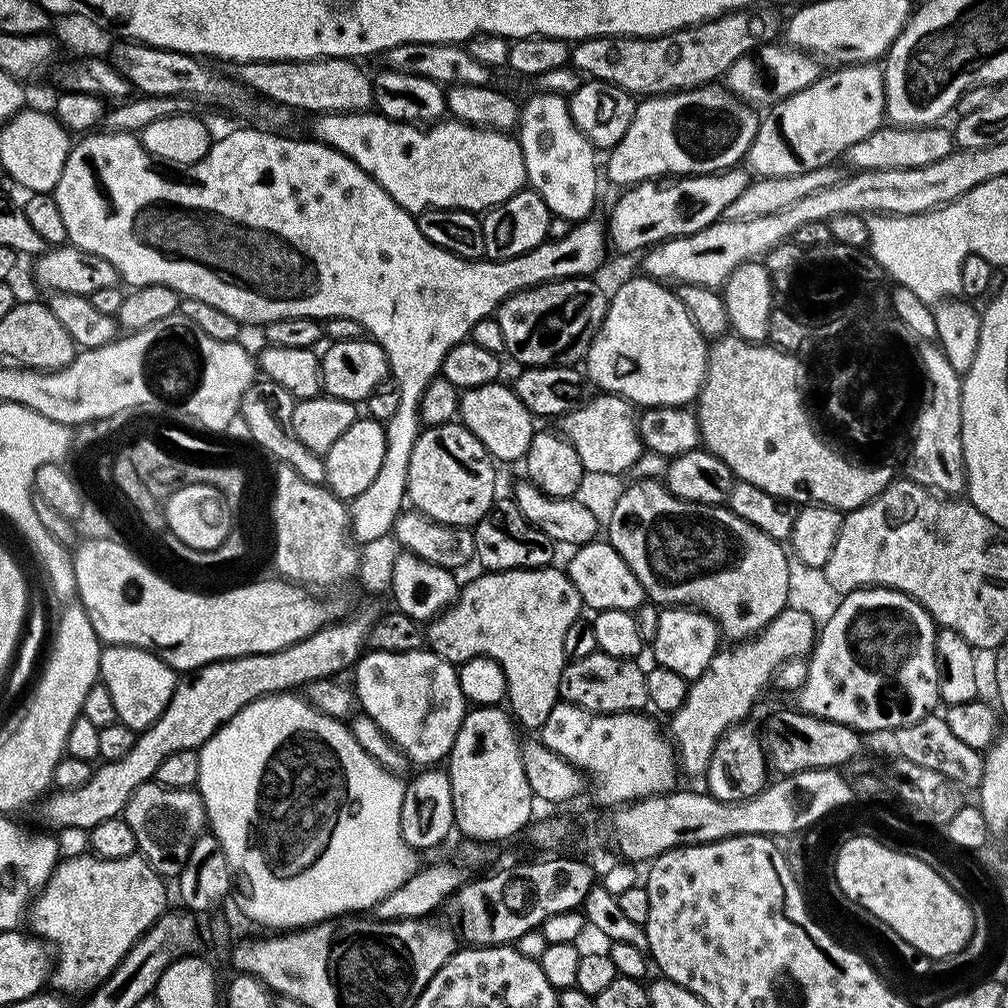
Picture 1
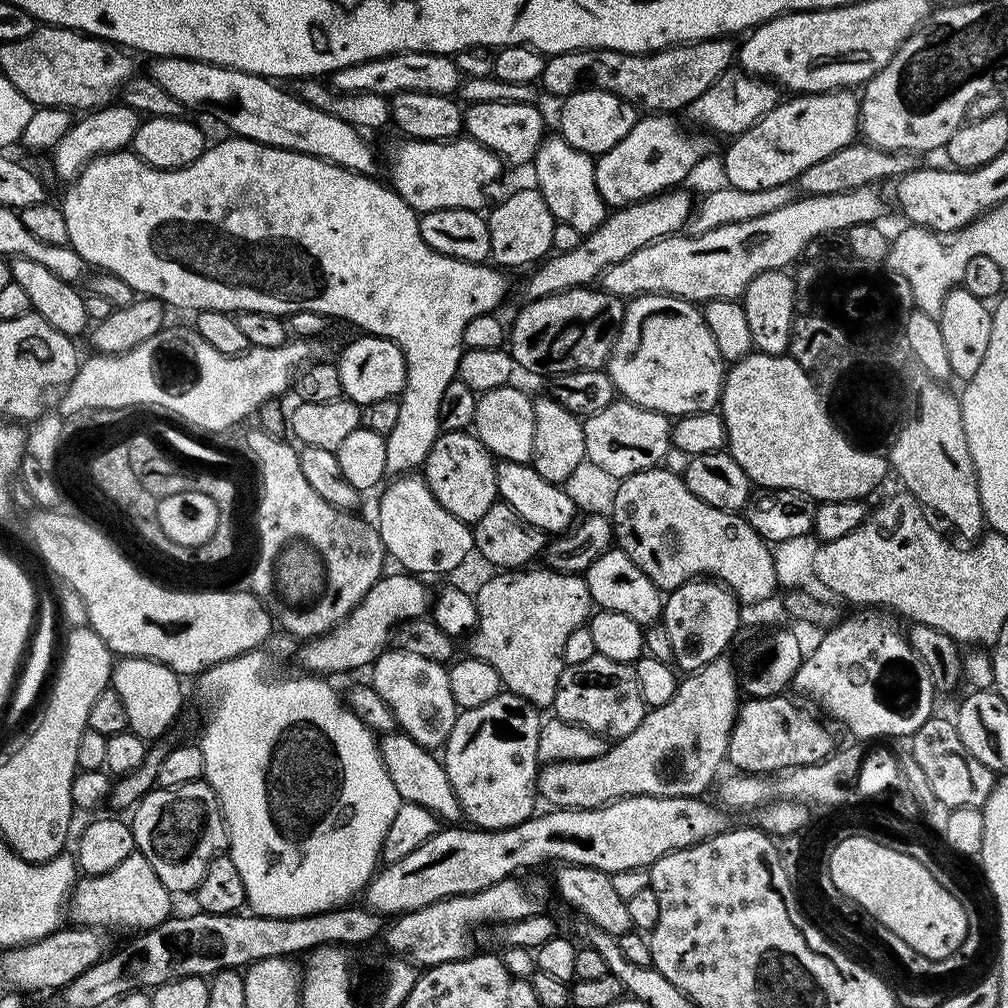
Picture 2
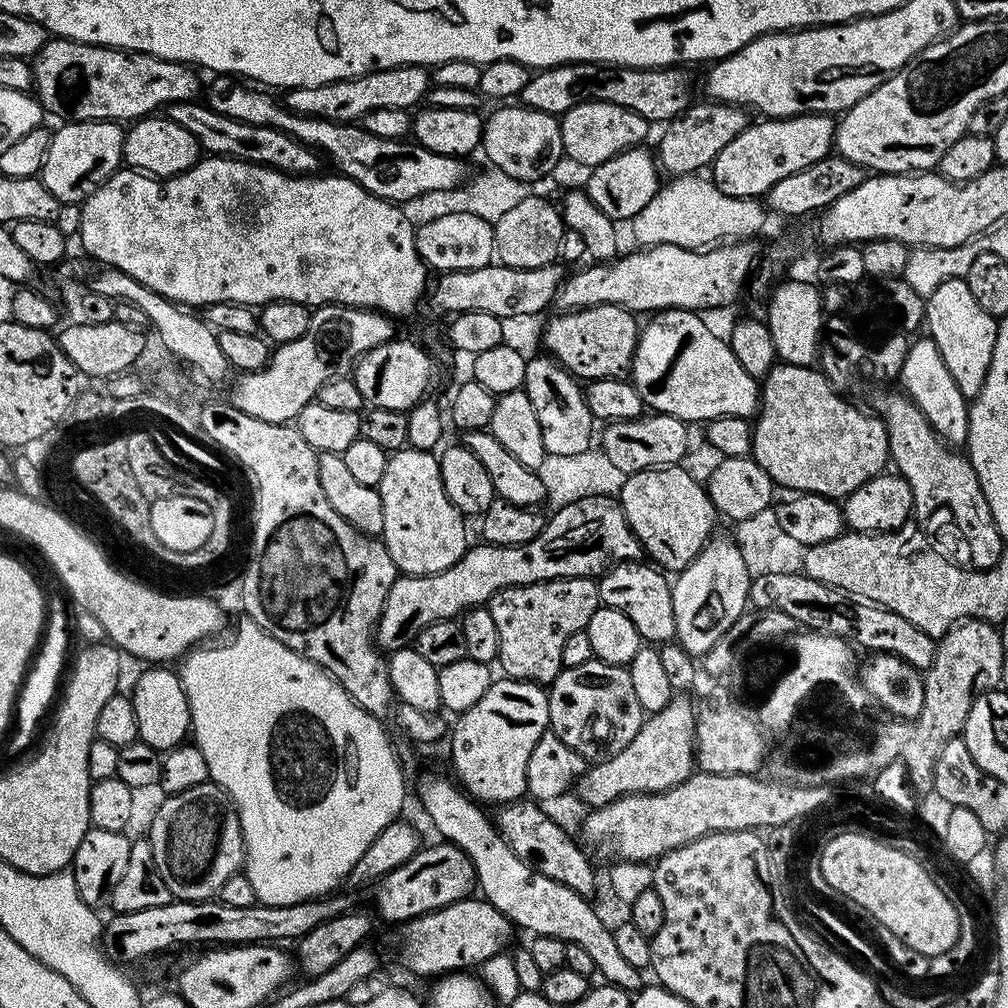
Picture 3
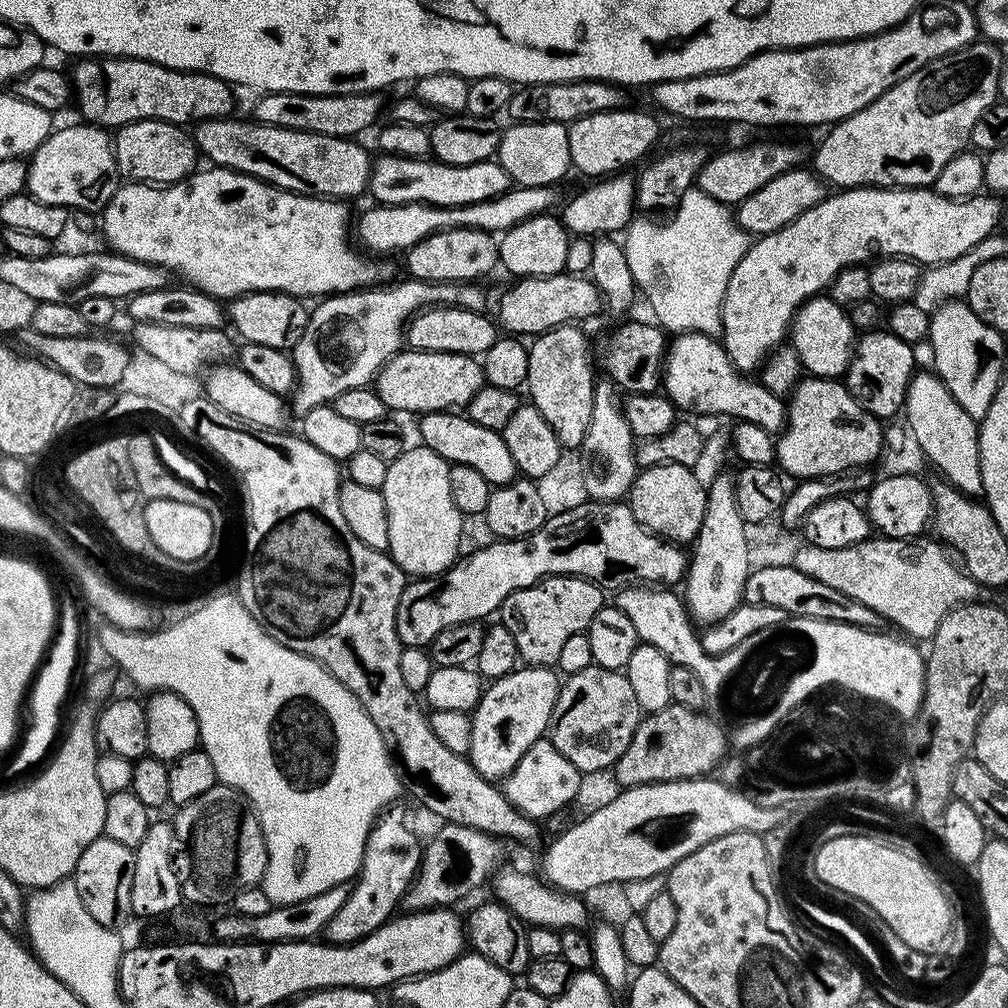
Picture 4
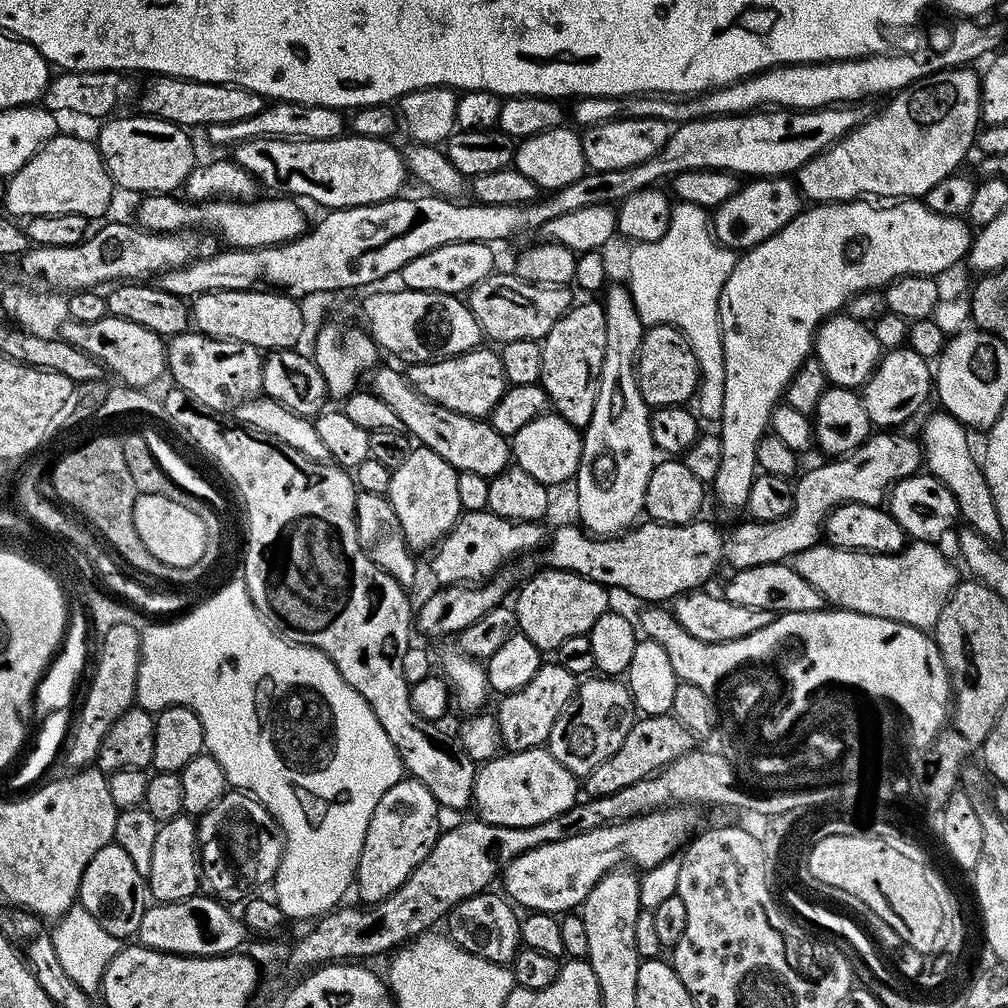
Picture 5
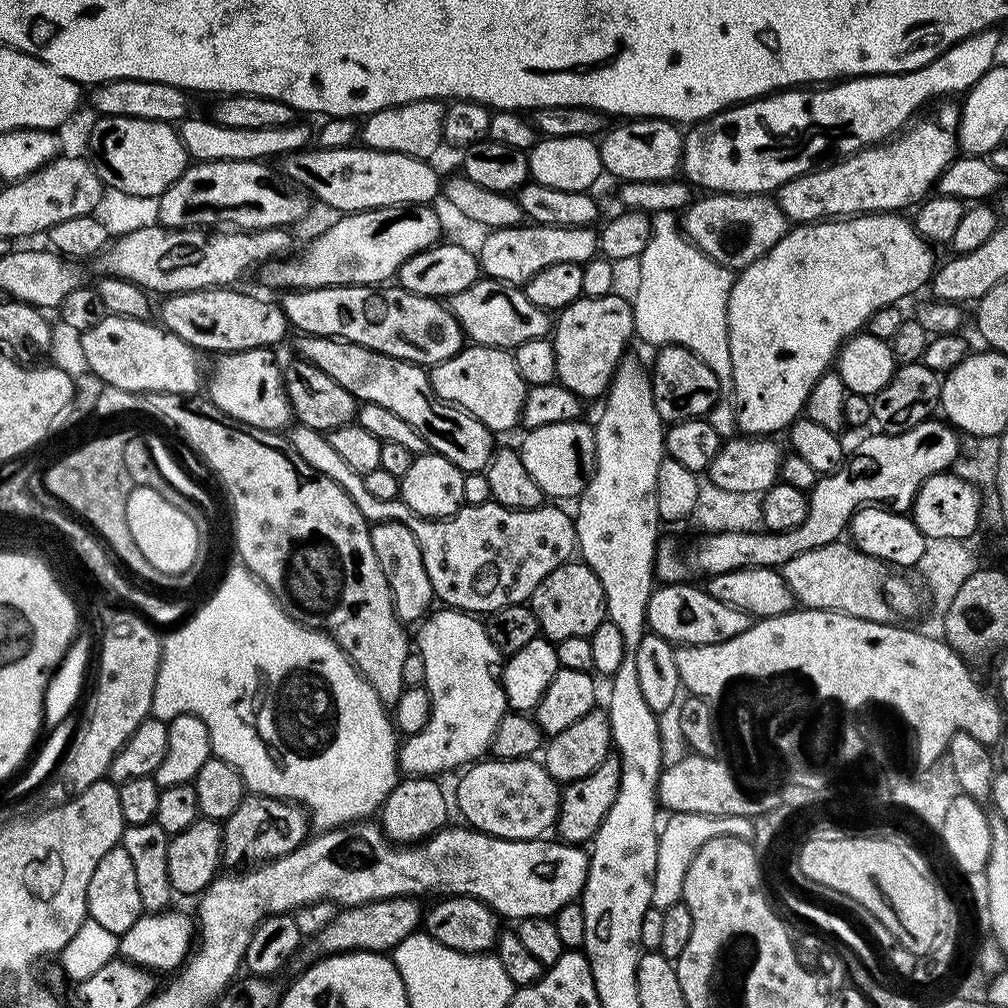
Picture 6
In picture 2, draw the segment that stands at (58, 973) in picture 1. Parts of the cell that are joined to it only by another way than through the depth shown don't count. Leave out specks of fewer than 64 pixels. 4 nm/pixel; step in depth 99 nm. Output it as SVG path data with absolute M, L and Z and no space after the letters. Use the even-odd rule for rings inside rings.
M135 851L126 858L126 862L118 862L114 870L106 870L106 874L84 876L77 879L70 897L70 916L77 925L113 930L112 928L136 928L147 930L157 928L162 921L173 915L173 893L162 886L158 874L154 874L154 866L146 862L141 852Z

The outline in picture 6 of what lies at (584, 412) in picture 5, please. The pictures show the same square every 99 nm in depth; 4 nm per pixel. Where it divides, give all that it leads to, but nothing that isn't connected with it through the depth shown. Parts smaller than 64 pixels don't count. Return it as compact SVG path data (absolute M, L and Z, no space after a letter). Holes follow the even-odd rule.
M619 294L602 298L584 296L560 309L555 317L551 342L556 355L556 380L566 386L566 390L578 394L581 401L599 401L607 393L616 367L629 351L628 343L634 340L632 306L629 297L627 300Z

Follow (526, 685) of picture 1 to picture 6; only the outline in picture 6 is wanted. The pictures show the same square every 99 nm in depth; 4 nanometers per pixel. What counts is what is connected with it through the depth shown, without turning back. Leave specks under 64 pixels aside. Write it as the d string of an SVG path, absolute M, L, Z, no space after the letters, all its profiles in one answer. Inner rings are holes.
M569 562L546 574L546 578L538 582L538 590L534 590L530 607L538 618L541 633L553 642L579 636L591 638L594 630L605 623L608 615L602 582L598 574L594 574L594 570L590 570L590 566L583 562Z

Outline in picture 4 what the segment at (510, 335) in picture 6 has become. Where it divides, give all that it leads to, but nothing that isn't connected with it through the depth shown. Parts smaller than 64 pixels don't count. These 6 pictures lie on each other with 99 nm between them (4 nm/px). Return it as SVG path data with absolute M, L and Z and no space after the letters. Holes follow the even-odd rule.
M559 272L553 276L520 278L500 296L500 305L494 311L499 327L505 333L520 338L535 338L563 324L584 322L602 312L602 297L595 282L587 275L575 276L569 272Z

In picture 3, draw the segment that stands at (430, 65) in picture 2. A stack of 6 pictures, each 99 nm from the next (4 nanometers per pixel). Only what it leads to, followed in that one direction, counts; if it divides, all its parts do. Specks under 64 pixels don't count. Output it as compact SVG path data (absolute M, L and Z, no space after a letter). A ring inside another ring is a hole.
M407 64L349 80L326 82L322 86L289 88L283 93L282 103L291 112L300 112L303 116L317 116L339 124L350 124L363 121L365 114L374 110L415 109L427 97L429 87L429 69L423 64Z

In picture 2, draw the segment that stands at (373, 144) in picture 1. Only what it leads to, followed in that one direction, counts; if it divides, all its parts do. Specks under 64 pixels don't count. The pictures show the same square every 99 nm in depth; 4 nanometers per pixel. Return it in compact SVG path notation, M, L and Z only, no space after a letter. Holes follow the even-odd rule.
M408 138L403 142L405 144L398 145L396 153L392 156L392 180L390 179L390 184L413 210L423 214L439 208L483 209L484 188L490 187L500 176L502 161L499 156L471 138L453 138L443 142Z

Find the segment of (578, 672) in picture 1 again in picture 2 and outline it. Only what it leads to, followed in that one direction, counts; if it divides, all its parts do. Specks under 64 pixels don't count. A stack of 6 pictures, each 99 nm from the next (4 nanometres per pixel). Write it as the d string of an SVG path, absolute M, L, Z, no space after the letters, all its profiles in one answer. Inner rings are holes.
M595 656L587 662L564 667L558 678L558 694L554 694L551 711L555 719L576 724L601 738L619 738L630 734L638 722L642 722L646 705L633 665Z

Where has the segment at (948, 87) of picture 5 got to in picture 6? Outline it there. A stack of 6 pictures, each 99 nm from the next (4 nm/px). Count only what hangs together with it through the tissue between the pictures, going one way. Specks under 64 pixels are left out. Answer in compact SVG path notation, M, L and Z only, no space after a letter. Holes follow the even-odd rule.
M948 98L941 99L895 138L786 182L776 189L774 199L793 225L873 212L899 213L904 210L900 208L911 209L937 187L940 175L958 156L956 135L960 129L960 110L959 103Z

